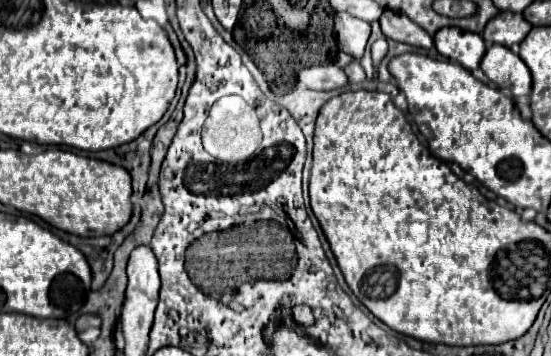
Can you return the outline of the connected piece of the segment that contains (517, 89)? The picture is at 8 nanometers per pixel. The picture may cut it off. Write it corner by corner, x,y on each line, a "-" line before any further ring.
488,48
480,64
482,72
498,84
498,88
508,86
512,98
530,96
532,92
532,78
528,66
514,54
510,48

